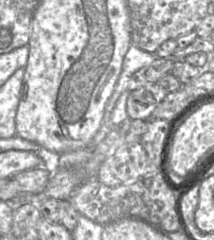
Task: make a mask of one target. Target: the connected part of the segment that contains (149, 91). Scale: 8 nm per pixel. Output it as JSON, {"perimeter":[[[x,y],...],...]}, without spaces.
{"perimeter":[[[146,84],[129,92],[126,111],[129,119],[146,120],[167,95],[167,91],[155,84]]]}

